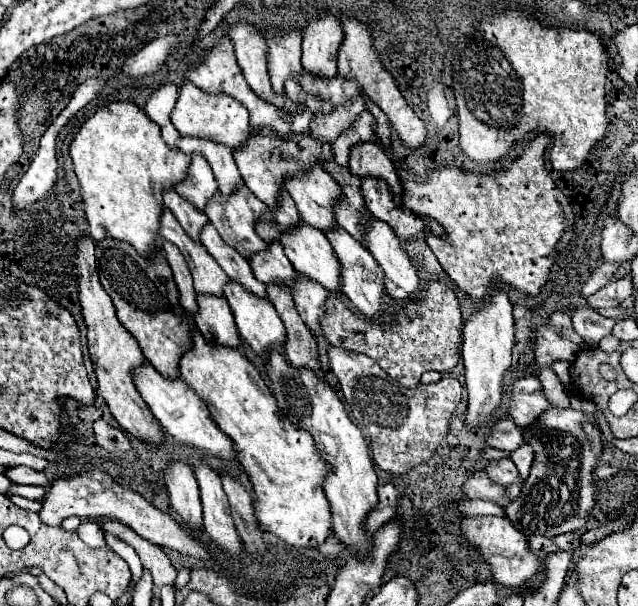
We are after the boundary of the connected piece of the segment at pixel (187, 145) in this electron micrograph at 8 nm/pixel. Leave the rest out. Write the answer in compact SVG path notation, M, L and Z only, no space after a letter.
M180 135L178 149L184 151L186 155L200 153L202 157L206 157L206 161L210 163L210 167L214 171L214 177L218 181L218 189L224 197L234 193L236 185L242 181L242 177L238 173L238 167L234 163L232 151L226 145L214 143L212 139L194 139L194 137Z

